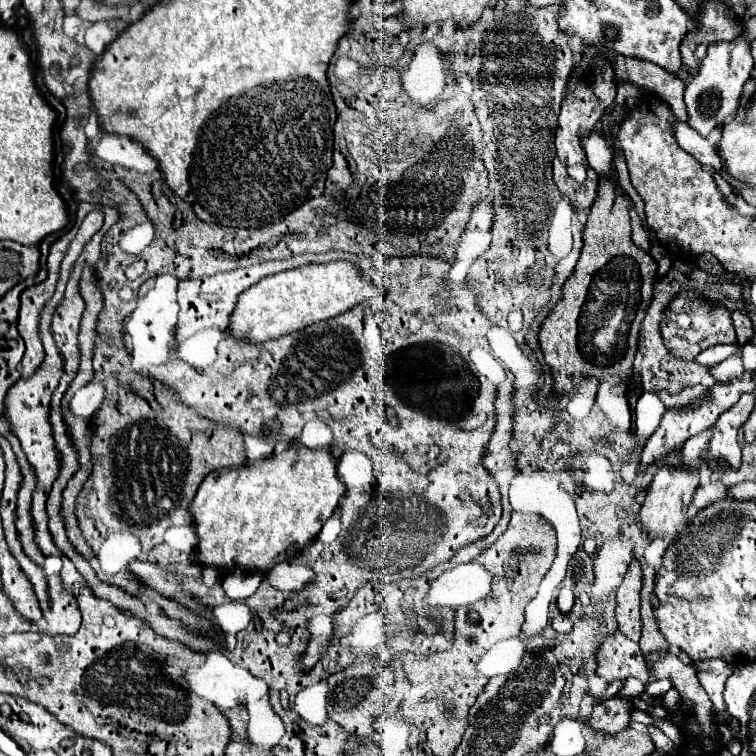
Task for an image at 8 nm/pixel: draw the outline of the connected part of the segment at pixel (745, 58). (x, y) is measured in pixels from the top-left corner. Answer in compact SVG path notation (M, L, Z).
M738 37L736 41L712 43L712 47L708 47L708 53L700 63L698 75L686 85L684 91L688 127L698 131L702 137L708 137L710 131L728 123L738 113L744 83L750 79L752 73L752 63L754 61L750 55L750 43L746 43L744 37Z

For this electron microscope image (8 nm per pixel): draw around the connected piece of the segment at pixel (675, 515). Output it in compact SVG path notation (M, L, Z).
M660 469L646 493L646 501L642 503L640 509L640 523L642 527L648 531L648 535L652 537L670 537L674 539L688 523L686 511L688 505L692 501L692 495L698 487L698 475L696 473L688 473L688 471L680 471L680 469Z

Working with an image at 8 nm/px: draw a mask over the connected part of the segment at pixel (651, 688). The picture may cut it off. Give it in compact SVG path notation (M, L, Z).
M662 679L652 681L645 685L644 693L650 694L655 697L659 697L665 694L669 689L672 688L672 683L669 679Z

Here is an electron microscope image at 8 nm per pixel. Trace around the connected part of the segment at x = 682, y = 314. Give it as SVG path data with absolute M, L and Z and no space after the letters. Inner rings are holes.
M680 291L672 299L672 303L664 311L664 319L660 323L660 333L662 333L664 345L668 347L668 351L684 361L692 361L700 351L704 351L712 345L736 345L738 343L730 311L726 307L708 303L696 291Z

